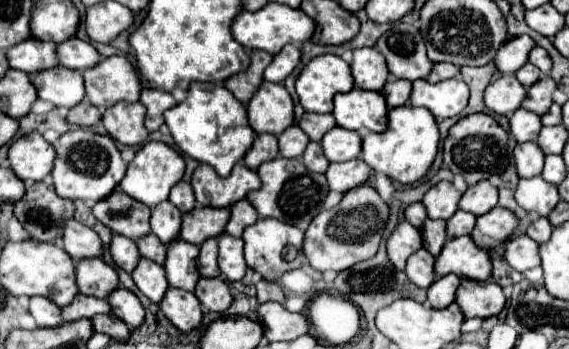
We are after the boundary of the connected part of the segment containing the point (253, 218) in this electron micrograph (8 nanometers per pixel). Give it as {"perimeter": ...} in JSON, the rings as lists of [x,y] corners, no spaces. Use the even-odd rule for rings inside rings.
{"perimeter":[[[242,199],[240,203],[234,203],[230,213],[232,213],[232,217],[230,217],[228,225],[226,225],[226,233],[232,235],[232,237],[242,237],[244,227],[248,227],[248,225],[258,221],[256,209],[246,199]]]}

